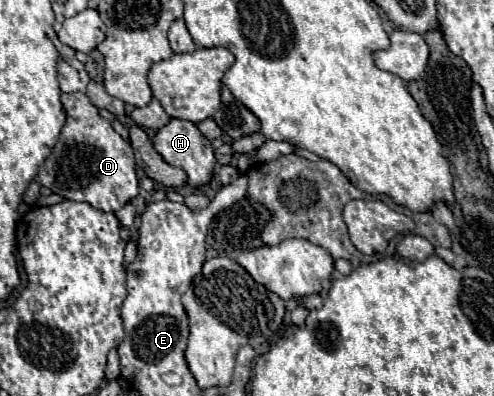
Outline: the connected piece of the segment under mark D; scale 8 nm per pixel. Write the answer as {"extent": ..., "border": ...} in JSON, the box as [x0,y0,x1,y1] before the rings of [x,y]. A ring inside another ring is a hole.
{"extent":[36,93,138,213],"border":[[[62,93],[60,99],[66,113],[66,123],[50,157],[46,157],[36,175],[38,183],[64,199],[86,201],[104,213],[120,211],[138,195],[134,151],[130,143],[112,129],[110,121],[100,117],[98,109],[84,93]]]}

